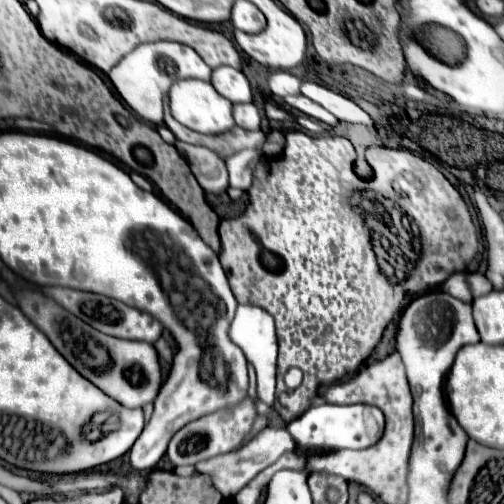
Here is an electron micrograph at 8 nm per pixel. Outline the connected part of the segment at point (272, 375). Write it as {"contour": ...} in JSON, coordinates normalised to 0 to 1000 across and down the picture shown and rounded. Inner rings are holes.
{"contour":[[[472,605],[468,629],[456,645],[456,673],[484,696],[492,720],[500,720],[508,732],[512,788],[528,804],[540,804],[544,800],[544,768],[548,768],[548,704],[552,704],[552,681],[548,681],[540,625],[524,621],[516,609],[504,609],[504,605]]]}

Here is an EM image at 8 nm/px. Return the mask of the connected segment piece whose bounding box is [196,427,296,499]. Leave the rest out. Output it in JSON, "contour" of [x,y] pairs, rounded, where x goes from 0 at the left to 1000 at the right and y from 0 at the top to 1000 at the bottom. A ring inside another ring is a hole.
{"contour":[[[520,851],[496,879],[488,879],[484,887],[476,887],[472,895],[437,903],[437,907],[421,907],[409,915],[397,915],[389,923],[393,938],[413,938],[425,950],[429,970],[444,982],[444,990],[456,990],[460,982],[468,982],[496,950],[504,950],[524,927],[548,919],[548,911],[571,895],[587,895],[587,879],[579,879],[579,863],[571,859],[571,851]]]}

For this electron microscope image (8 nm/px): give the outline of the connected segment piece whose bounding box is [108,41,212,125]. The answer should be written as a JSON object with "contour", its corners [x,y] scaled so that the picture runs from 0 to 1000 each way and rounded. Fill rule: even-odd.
{"contour":[[[310,81],[274,89],[214,145],[214,153],[262,220],[270,220],[286,240],[317,248],[325,188],[337,181],[337,169],[353,157],[401,157],[417,165],[419,147],[421,137],[401,121],[401,113],[381,93],[341,81]]]}

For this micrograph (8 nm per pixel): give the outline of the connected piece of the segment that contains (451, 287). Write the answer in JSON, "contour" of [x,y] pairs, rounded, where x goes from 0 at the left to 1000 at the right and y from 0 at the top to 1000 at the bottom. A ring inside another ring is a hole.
{"contour":[[[905,542],[897,546],[881,565],[877,573],[901,589],[909,589],[913,597],[925,597],[933,601],[937,597],[937,581],[933,581],[933,569],[929,569],[929,558],[925,558],[925,542]]]}

